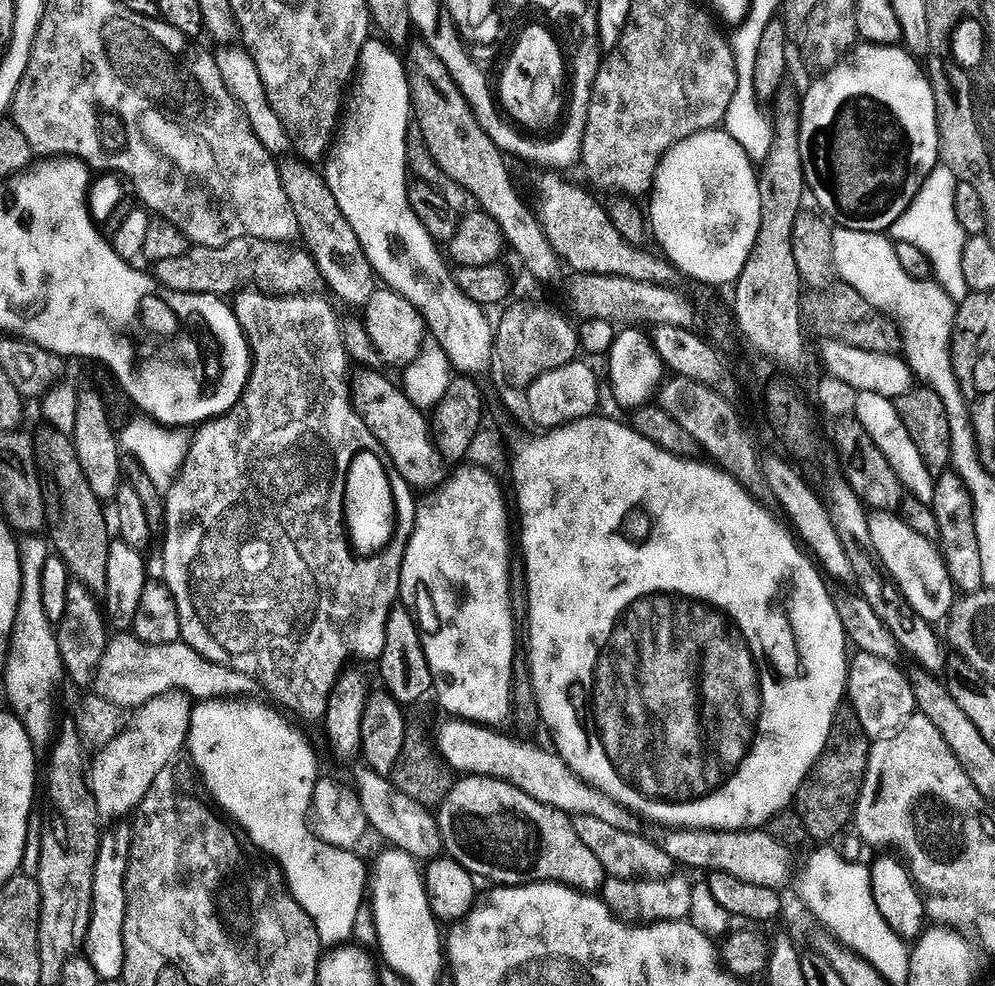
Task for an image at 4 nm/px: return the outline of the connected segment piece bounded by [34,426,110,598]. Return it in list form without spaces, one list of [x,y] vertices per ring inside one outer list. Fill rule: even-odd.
[[[51,426],[43,427],[34,436],[34,458],[42,478],[42,488],[46,492],[42,504],[46,508],[51,545],[75,581],[87,586],[94,596],[103,597],[110,539],[104,530],[101,501],[93,494],[88,479],[82,474],[82,458],[72,444],[73,439]]]

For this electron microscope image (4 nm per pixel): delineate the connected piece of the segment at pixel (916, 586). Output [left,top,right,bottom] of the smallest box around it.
[867,510,954,626]

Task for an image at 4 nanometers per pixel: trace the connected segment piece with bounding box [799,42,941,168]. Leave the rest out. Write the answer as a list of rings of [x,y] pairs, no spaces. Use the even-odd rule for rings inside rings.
[[[857,43],[856,47],[845,56],[844,60],[836,64],[823,76],[814,79],[811,87],[803,93],[802,107],[799,109],[799,132],[816,132],[816,100],[828,100],[832,96],[832,104],[836,100],[844,100],[844,96],[856,96],[856,92],[864,92],[864,96],[876,96],[880,104],[888,104],[892,112],[896,112],[900,124],[904,124],[904,132],[908,132],[908,144],[912,144],[912,164],[916,168],[935,168],[941,163],[940,159],[940,131],[936,121],[936,103],[932,93],[932,81],[920,69],[915,55],[904,46],[891,44]]]

